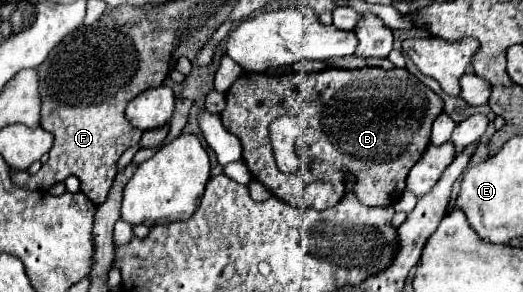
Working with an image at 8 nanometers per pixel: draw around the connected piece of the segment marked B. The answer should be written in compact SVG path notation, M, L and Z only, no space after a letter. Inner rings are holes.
M327 68L323 72L293 72L287 76L269 76L269 74L257 74L247 72L243 74L225 94L225 110L221 112L223 126L235 134L241 140L243 146L243 160L255 180L265 184L277 198L291 206L299 208L315 208L315 210L327 210L335 206L343 190L347 186L347 176L355 178L355 194L361 204L365 206L393 206L403 190L405 180L411 170L411 166L421 158L425 148L429 146L431 136L431 124L443 110L443 100L427 88L423 82L419 82L413 74L409 74L405 68L357 68L357 70L339 70L339 68ZM293 114L301 116L309 122L315 134L313 138L313 150L317 152L317 160L313 168L297 170L295 174L283 174L275 166L273 148L267 140L267 126L273 118Z

